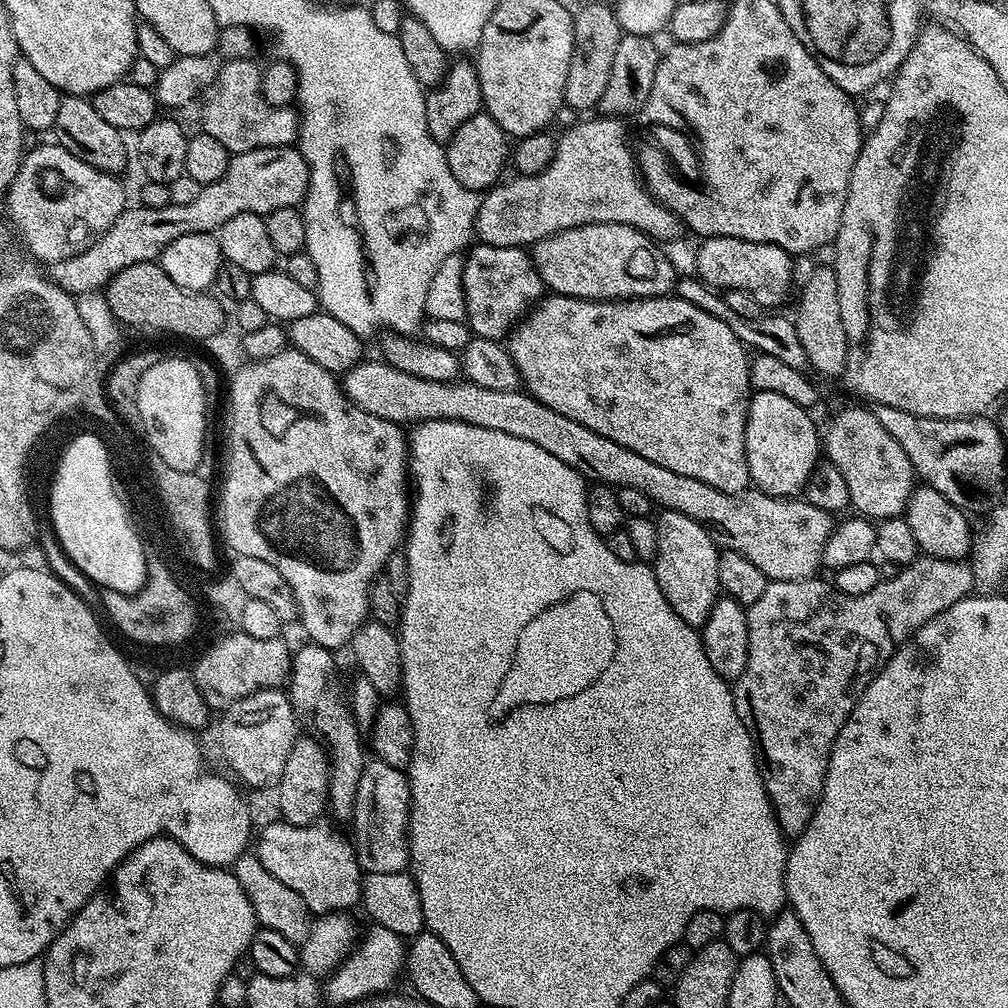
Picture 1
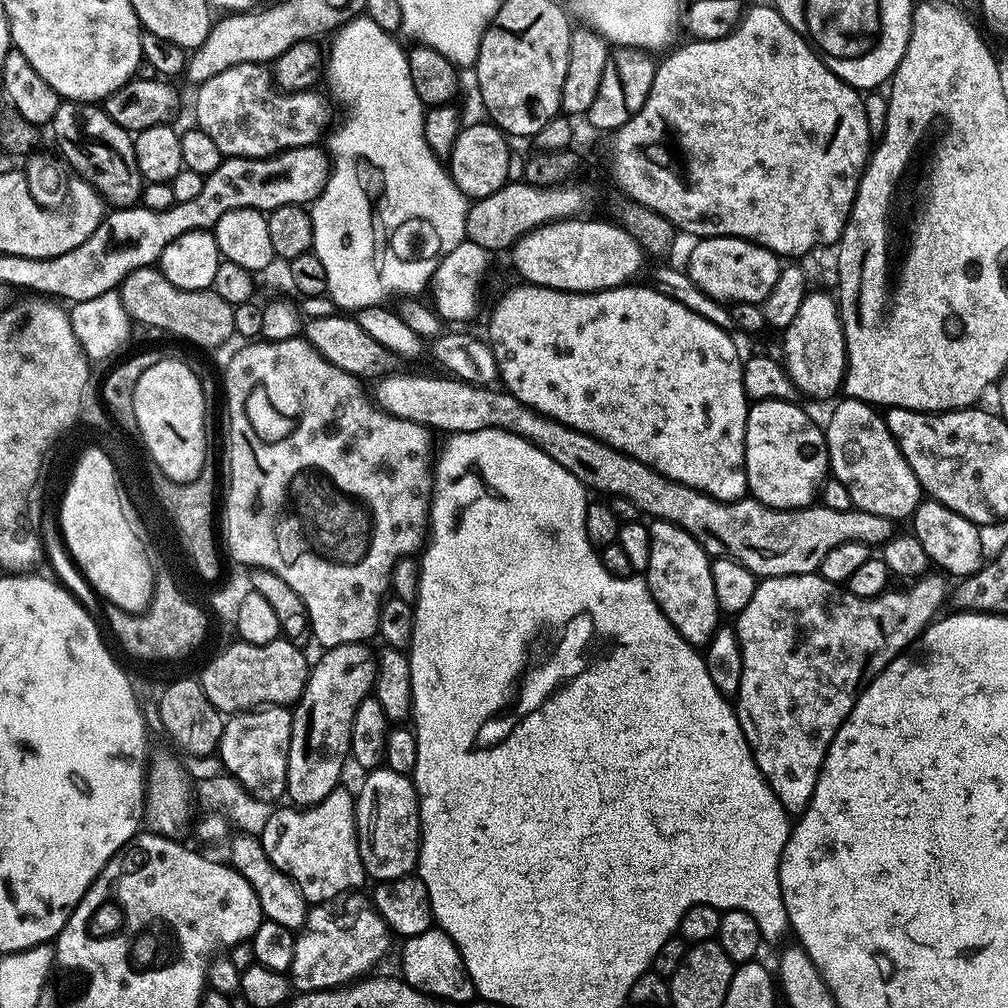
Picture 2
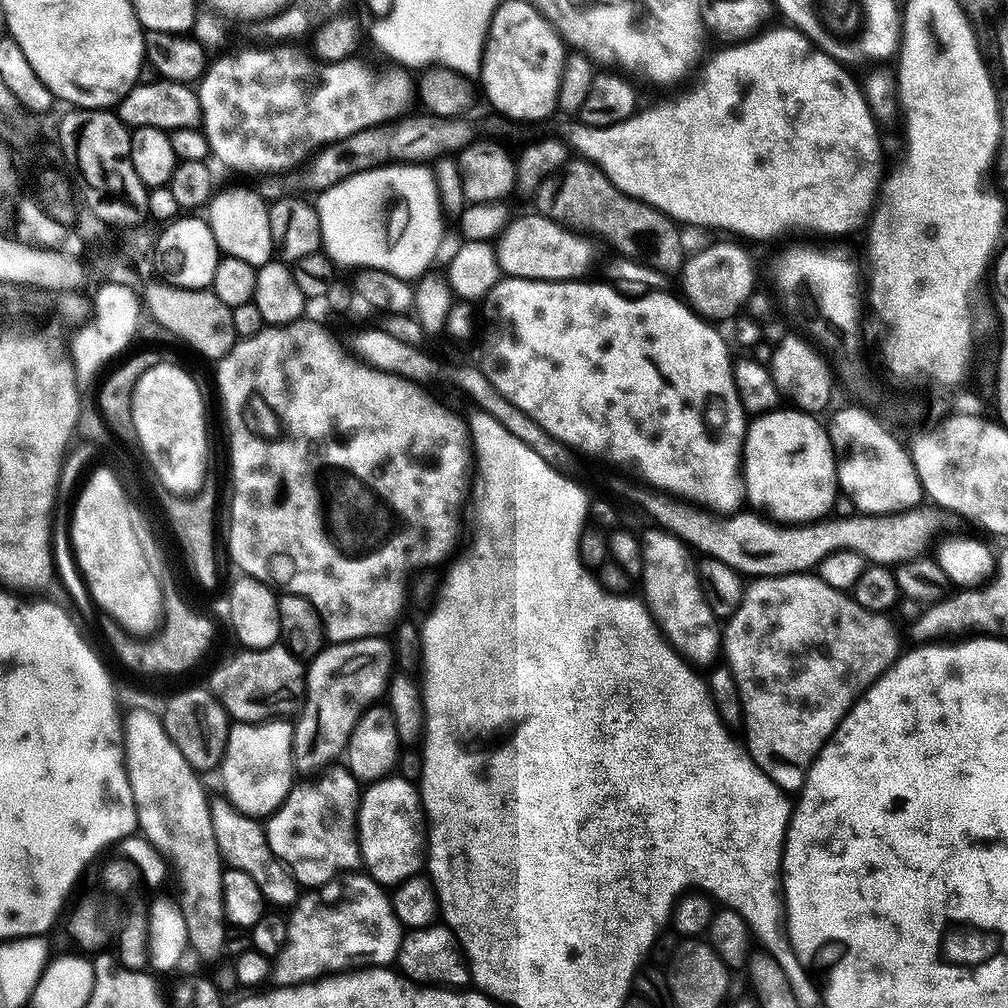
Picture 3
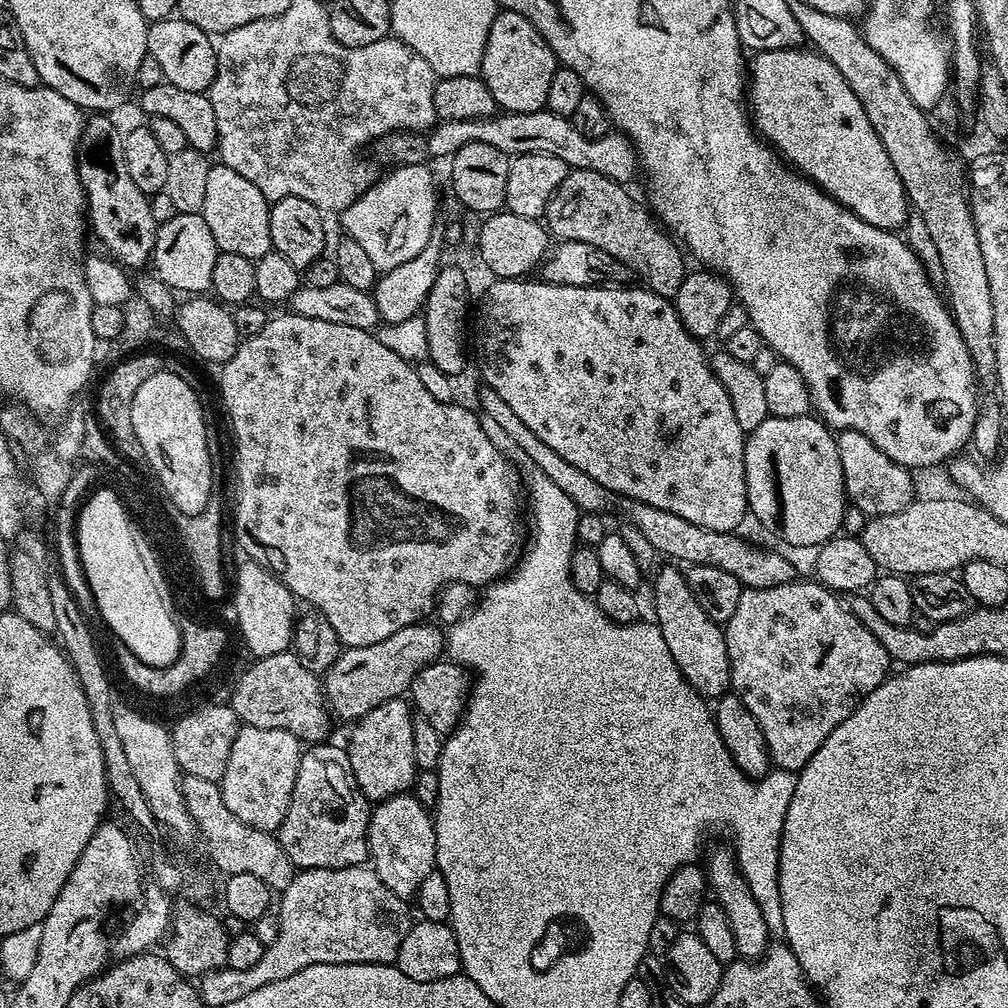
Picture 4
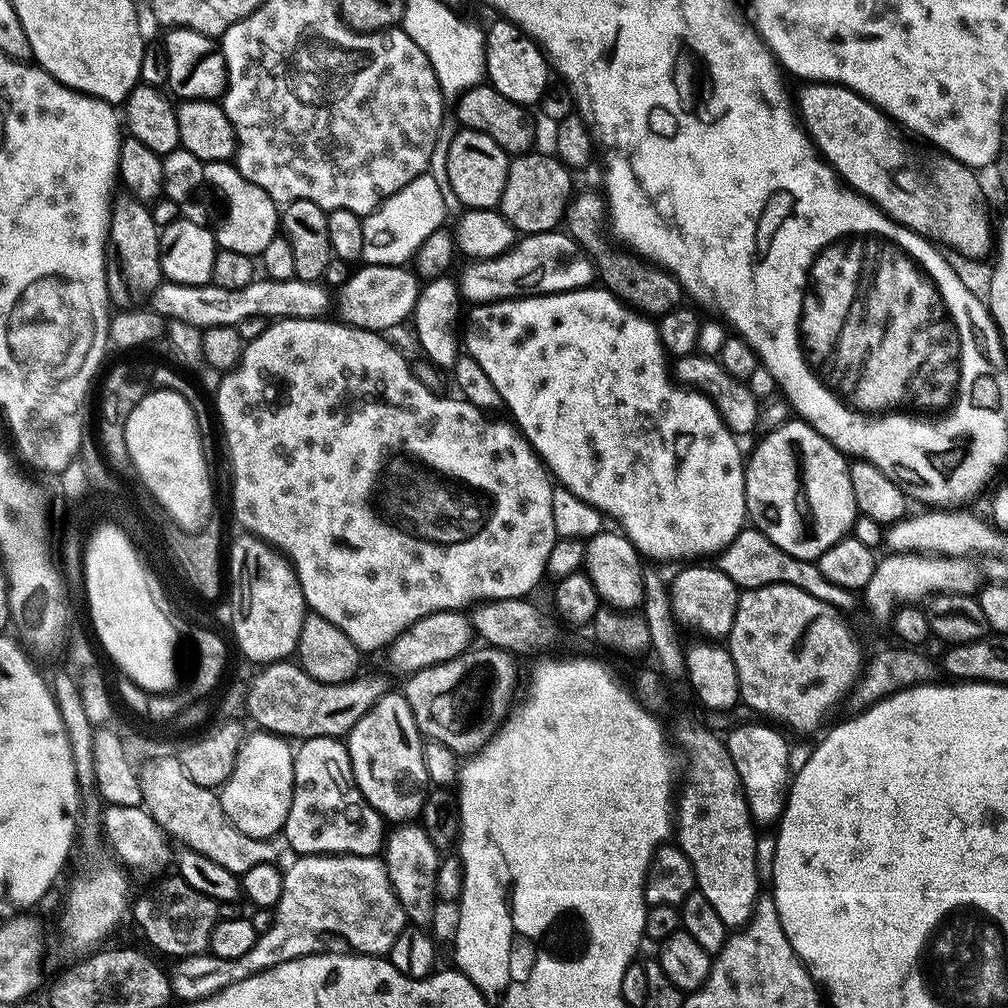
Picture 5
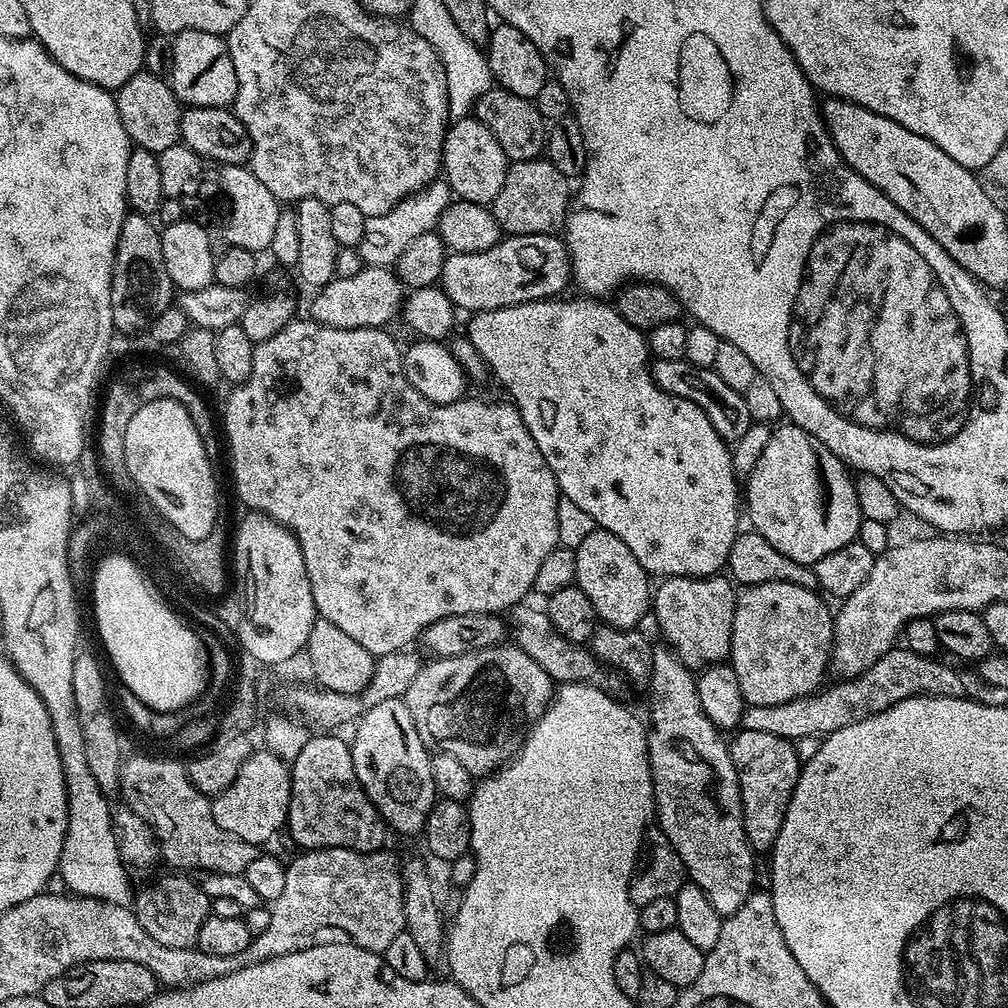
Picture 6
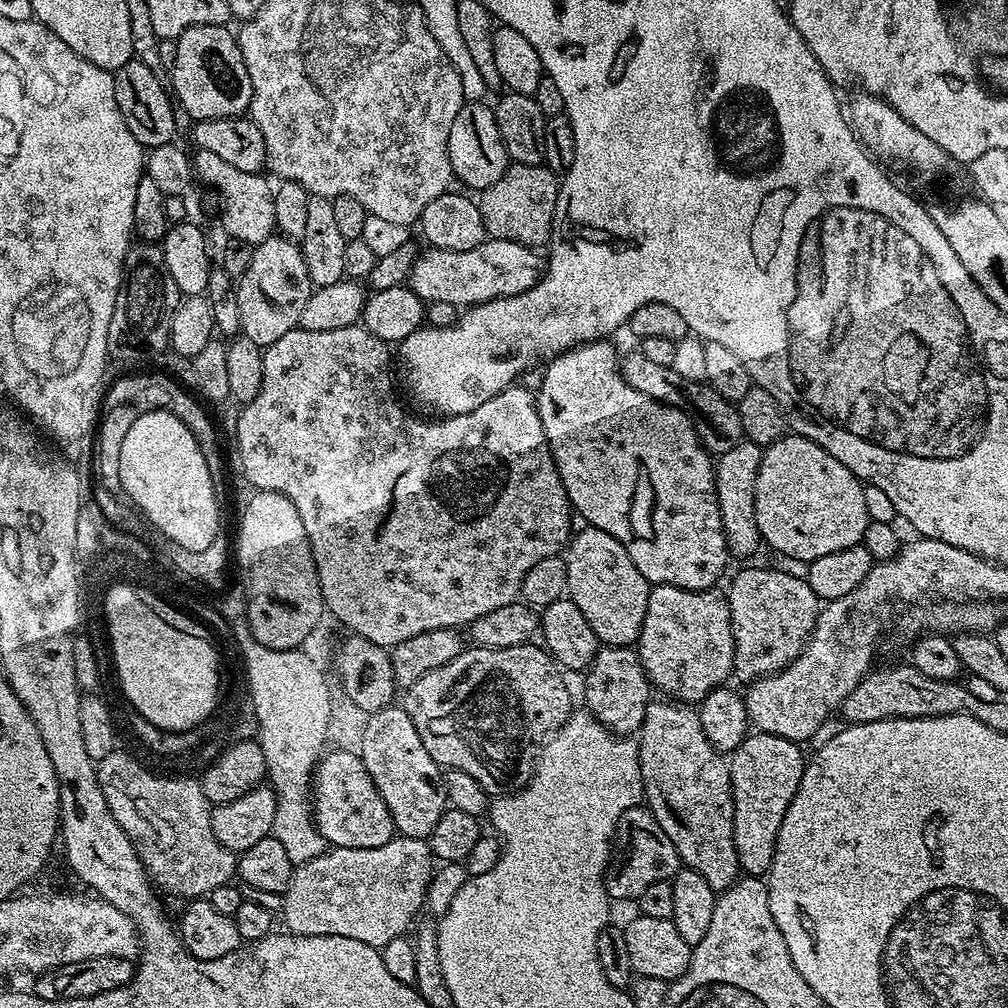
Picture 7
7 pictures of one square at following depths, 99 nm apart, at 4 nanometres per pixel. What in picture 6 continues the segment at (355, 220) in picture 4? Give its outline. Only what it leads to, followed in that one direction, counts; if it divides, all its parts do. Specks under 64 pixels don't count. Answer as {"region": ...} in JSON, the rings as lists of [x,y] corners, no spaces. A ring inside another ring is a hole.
{"region":[[[437,178],[422,191],[407,196],[405,200],[386,210],[386,214],[368,218],[365,222],[364,237],[358,247],[365,261],[383,266],[395,262],[414,238],[435,229],[436,223],[440,221],[442,210],[447,204],[452,203],[453,199],[451,188],[443,179]]]}

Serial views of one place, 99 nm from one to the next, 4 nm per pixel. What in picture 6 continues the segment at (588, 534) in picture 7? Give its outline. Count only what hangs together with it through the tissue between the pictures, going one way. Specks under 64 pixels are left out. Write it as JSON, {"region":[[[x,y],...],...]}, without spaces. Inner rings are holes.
{"region":[[[593,527],[580,540],[580,545],[575,545],[576,553],[576,582],[575,587],[580,588],[586,598],[594,606],[597,617],[609,628],[636,628],[639,620],[650,612],[650,584],[648,588],[649,573],[630,554],[630,546],[622,542],[622,538],[615,536],[613,532],[607,532],[605,528]]]}

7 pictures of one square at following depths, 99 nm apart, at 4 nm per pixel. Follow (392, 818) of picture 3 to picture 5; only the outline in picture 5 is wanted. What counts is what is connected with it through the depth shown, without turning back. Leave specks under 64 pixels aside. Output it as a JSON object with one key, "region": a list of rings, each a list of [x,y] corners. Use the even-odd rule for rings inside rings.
{"region":[[[402,822],[395,825],[385,837],[382,849],[384,868],[390,878],[390,886],[404,911],[405,921],[412,926],[428,926],[432,915],[438,909],[436,879],[440,865],[439,849],[427,838],[423,827],[416,822]]]}

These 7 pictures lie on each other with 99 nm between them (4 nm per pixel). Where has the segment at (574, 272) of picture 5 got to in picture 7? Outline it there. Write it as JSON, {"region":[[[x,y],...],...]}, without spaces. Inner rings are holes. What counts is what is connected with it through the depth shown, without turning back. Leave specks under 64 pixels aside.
{"region":[[[485,238],[478,246],[474,246],[474,250],[438,250],[429,247],[421,251],[413,264],[412,272],[408,275],[406,284],[423,302],[452,303],[459,310],[467,310],[473,304],[485,304],[498,298],[510,298],[514,294],[522,294],[530,290],[540,281],[545,267],[541,253],[535,248],[528,248],[524,244],[509,240]]]}

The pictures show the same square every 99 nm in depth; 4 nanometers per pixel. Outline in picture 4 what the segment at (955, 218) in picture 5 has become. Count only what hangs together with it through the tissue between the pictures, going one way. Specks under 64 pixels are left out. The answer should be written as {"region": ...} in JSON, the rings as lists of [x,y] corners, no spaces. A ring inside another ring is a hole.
{"region":[[[797,46],[755,53],[756,61],[750,64],[746,96],[750,101],[750,119],[757,133],[765,141],[771,142],[775,151],[793,169],[806,174],[813,184],[833,196],[843,208],[849,208],[858,218],[870,222],[870,226],[900,230],[910,213],[908,196],[884,145],[866,118],[862,103],[858,102],[857,95],[836,66],[819,52],[804,50]]]}

